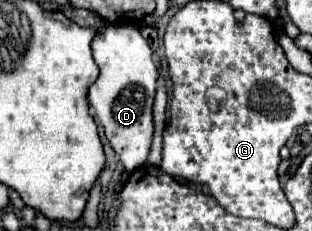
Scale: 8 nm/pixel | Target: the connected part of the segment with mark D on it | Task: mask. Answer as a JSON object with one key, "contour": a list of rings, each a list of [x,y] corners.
{"contour":[[[109,24],[102,32],[96,34],[92,40],[92,52],[94,60],[100,68],[98,80],[92,84],[88,90],[89,112],[99,124],[104,126],[106,138],[110,146],[114,148],[116,154],[120,154],[120,160],[128,172],[140,168],[146,164],[148,154],[150,154],[150,144],[152,144],[152,104],[154,104],[154,94],[156,94],[156,80],[158,80],[158,68],[152,60],[152,50],[146,38],[140,33],[136,24]]]}

